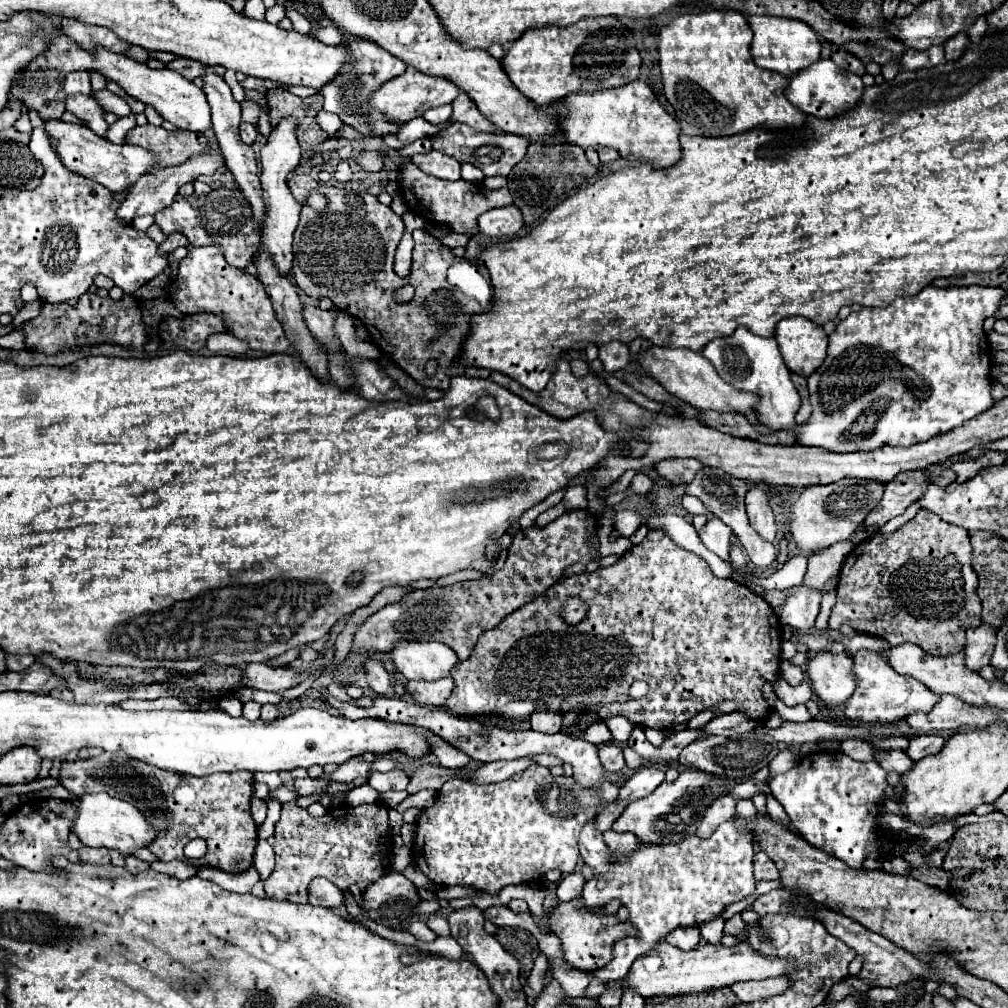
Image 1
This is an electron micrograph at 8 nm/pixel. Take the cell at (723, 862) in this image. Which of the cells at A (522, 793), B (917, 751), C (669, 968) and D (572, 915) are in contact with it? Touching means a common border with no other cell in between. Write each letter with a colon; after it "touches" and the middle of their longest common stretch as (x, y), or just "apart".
A: touches (579, 834)
B: apart
C: touches (639, 956)
D: touches (615, 942)

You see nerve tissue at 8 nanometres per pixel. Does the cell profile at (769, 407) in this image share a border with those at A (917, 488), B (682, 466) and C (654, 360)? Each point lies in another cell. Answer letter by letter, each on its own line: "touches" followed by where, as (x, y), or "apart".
A: apart
B: apart
C: touches (729, 382)

